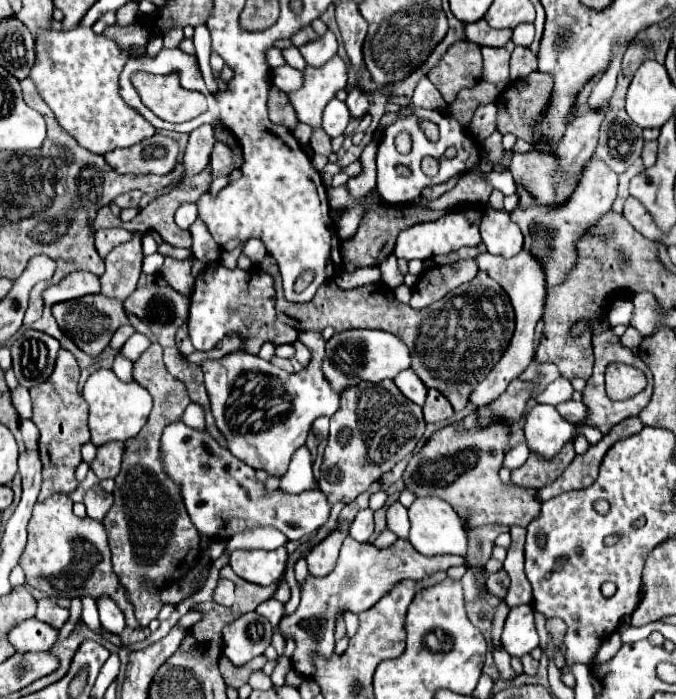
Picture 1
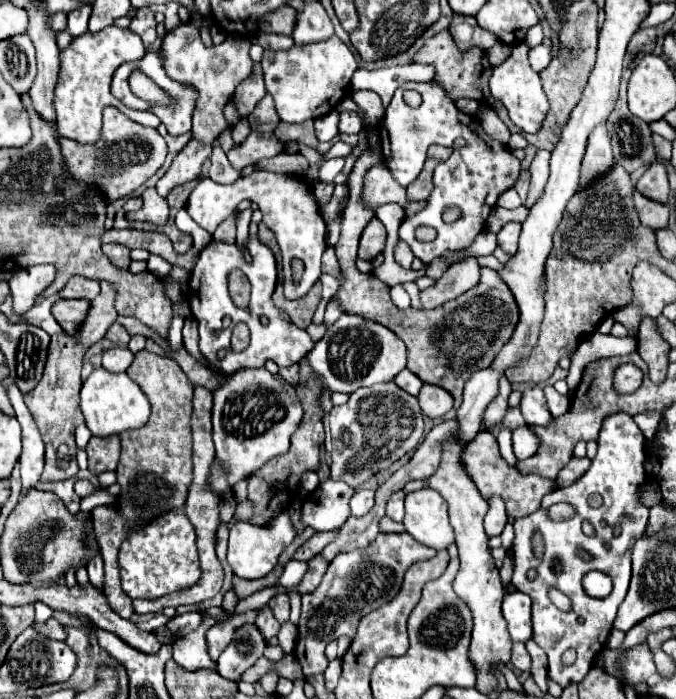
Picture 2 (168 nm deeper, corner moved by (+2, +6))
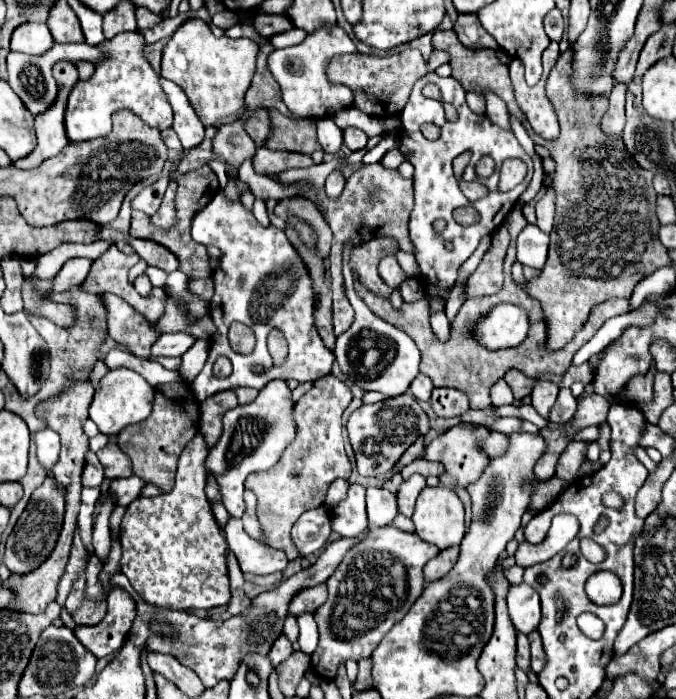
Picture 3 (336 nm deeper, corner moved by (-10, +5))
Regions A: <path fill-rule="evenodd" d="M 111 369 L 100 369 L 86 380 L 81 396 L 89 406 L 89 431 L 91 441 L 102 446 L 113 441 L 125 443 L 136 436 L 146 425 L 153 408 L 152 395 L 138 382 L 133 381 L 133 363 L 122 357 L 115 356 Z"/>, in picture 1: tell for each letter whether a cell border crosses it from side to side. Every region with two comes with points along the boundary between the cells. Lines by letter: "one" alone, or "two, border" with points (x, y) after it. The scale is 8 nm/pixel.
A: two, border (111, 369), (123, 381), (132, 381)

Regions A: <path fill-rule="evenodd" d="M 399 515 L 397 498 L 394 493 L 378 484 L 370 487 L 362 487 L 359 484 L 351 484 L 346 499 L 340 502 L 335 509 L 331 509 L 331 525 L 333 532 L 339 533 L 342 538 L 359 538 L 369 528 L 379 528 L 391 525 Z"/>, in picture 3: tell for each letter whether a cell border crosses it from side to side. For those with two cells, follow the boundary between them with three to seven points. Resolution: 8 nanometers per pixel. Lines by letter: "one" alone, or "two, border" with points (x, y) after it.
A: two, border (366, 489), (364, 501), (370, 526)

